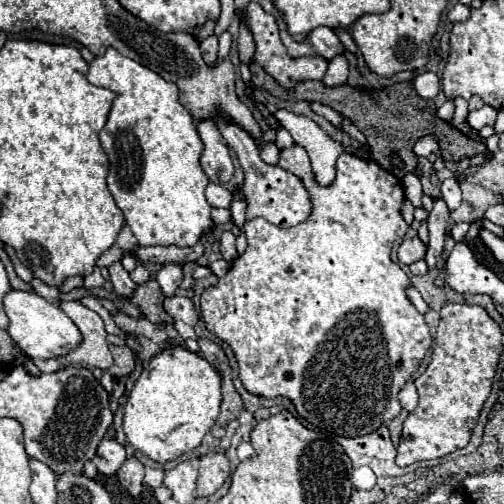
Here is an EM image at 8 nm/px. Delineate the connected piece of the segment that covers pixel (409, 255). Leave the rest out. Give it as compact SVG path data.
M412 237L412 239L404 239L398 247L398 259L400 263L404 265L410 265L414 261L420 261L424 259L426 255L426 245L418 239L418 237Z

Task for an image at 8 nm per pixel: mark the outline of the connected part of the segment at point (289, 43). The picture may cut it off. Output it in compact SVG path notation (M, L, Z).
M278 15L278 25L280 25L280 39L282 39L282 43L284 43L284 47L286 47L286 51L288 51L290 57L318 55L318 57L330 61L330 59L334 59L336 55L342 55L342 53L346 51L344 45L340 43L340 39L336 37L336 33L334 33L332 29L328 29L328 27L318 27L318 29L314 29L314 31L306 37L306 41L296 43L296 41L288 35L286 25L284 25L284 21L282 21L282 15Z

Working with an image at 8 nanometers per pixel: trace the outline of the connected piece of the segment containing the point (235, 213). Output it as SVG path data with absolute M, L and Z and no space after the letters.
M236 195L236 199L234 199L232 205L230 205L230 211L232 211L232 221L234 221L238 227L242 227L240 223L244 223L244 213L246 213L246 203L244 203L244 199Z

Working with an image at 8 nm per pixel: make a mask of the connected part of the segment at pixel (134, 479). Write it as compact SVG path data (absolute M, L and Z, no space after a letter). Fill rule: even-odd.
M136 457L128 459L128 461L120 467L120 471L118 471L118 479L120 479L122 487L136 499L136 497L140 495L140 491L142 491L144 465L142 465Z

